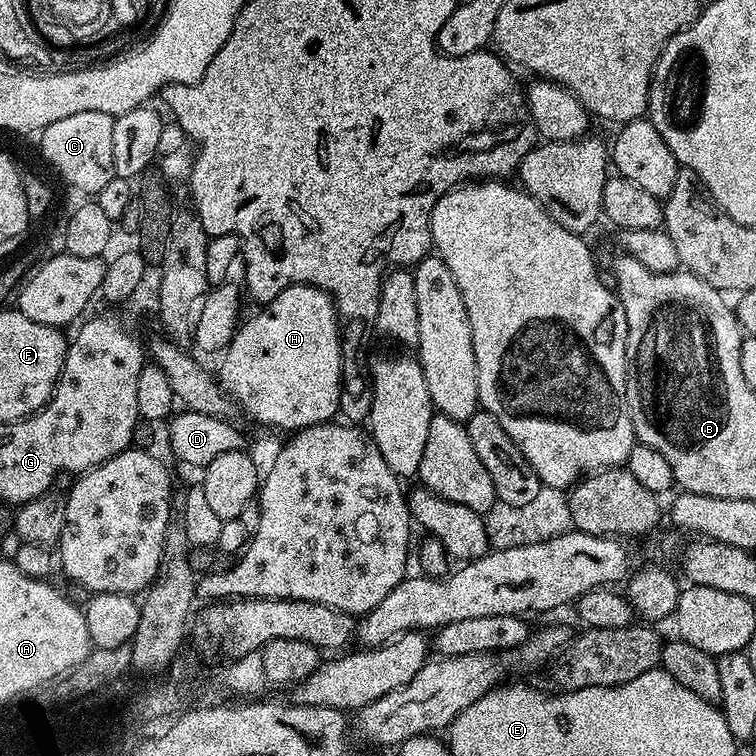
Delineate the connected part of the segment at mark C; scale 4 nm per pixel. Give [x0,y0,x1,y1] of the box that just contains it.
[39,110,116,194]

